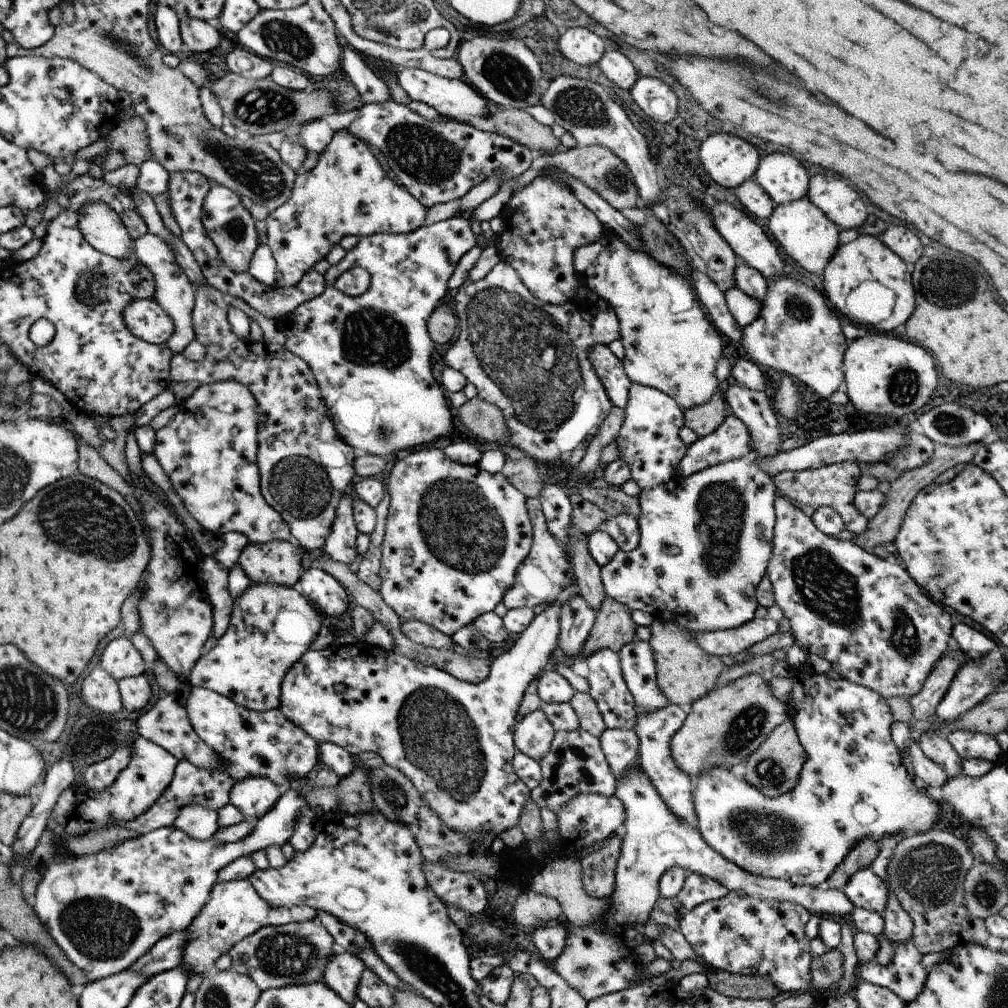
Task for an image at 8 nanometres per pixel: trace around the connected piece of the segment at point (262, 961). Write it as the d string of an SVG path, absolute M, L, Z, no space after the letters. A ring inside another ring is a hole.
M314 919L304 923L261 927L227 954L232 970L250 976L261 990L266 991L321 981L336 949L334 938Z

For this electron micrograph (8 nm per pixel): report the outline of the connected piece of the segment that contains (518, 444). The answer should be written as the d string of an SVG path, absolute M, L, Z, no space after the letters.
M504 261L496 264L485 278L478 281L467 279L458 289L455 305L458 333L448 346L445 363L478 389L481 400L494 404L502 412L507 442L513 448L530 458L546 462L550 467L574 470L613 408L588 354L594 345L609 346L620 340L616 312L610 305L600 309L596 302L583 297L560 305L544 303L528 291L516 270Z

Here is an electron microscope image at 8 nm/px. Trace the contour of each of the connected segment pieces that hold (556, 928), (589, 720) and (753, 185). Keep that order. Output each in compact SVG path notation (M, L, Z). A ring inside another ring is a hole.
M563 921L543 925L538 929L531 930L532 942L538 948L540 958L544 962L557 960L566 946L567 931Z
M576 690L569 704L578 716L580 727L599 739L606 726L596 702L586 690Z
M753 179L745 180L735 188L735 194L747 214L756 218L768 218L776 206L774 200Z

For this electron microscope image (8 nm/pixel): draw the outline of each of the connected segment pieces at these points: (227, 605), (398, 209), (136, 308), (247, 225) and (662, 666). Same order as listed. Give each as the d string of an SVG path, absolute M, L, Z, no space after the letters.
M212 555L204 556L202 561L201 580L206 585L208 597L214 606L214 632L212 635L218 640L228 629L234 602L227 592L229 572Z
M346 128L340 129L332 136L324 152L320 152L318 162L312 170L298 174L295 180L294 194L280 208L267 216L268 242L277 265L276 286L296 287L300 280L311 271L318 261L326 259L334 245L338 245L345 236L369 236L375 233L409 234L423 227L427 208L424 208L408 190L396 184L375 153Z
M154 299L132 300L125 311L125 322L133 334L155 345L167 344L175 334L171 314Z
M213 182L203 204L203 225L217 246L224 265L236 273L249 271L255 252L259 249L258 234L254 228L254 218L250 216L250 211L242 205L239 193Z
M653 621L650 630L649 644L656 664L657 686L672 705L690 706L716 687L716 680L726 668L720 656L708 654L696 644L693 633L671 621Z

